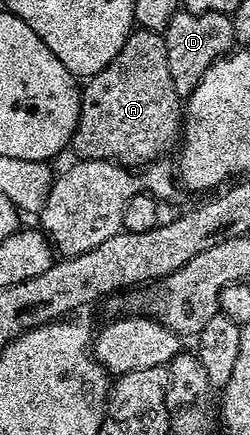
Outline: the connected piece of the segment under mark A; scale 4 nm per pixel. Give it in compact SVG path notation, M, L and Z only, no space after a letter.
M133 30L126 45L102 69L83 84L80 93L80 116L76 131L72 135L71 150L77 151L80 159L110 159L129 169L139 168L155 160L163 151L177 146L182 135L182 97L174 89L170 78L170 61L166 61L166 41L158 31Z

